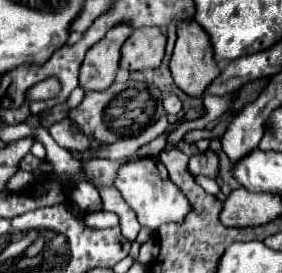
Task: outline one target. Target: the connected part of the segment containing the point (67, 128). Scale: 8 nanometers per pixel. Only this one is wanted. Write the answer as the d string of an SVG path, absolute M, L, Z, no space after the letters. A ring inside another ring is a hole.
M64 119L62 123L52 125L52 127L50 127L50 135L52 135L52 139L54 139L60 147L66 147L66 149L82 151L82 149L88 149L88 147L90 147L88 139L86 139L82 133L74 133L74 127L70 125L68 119Z

